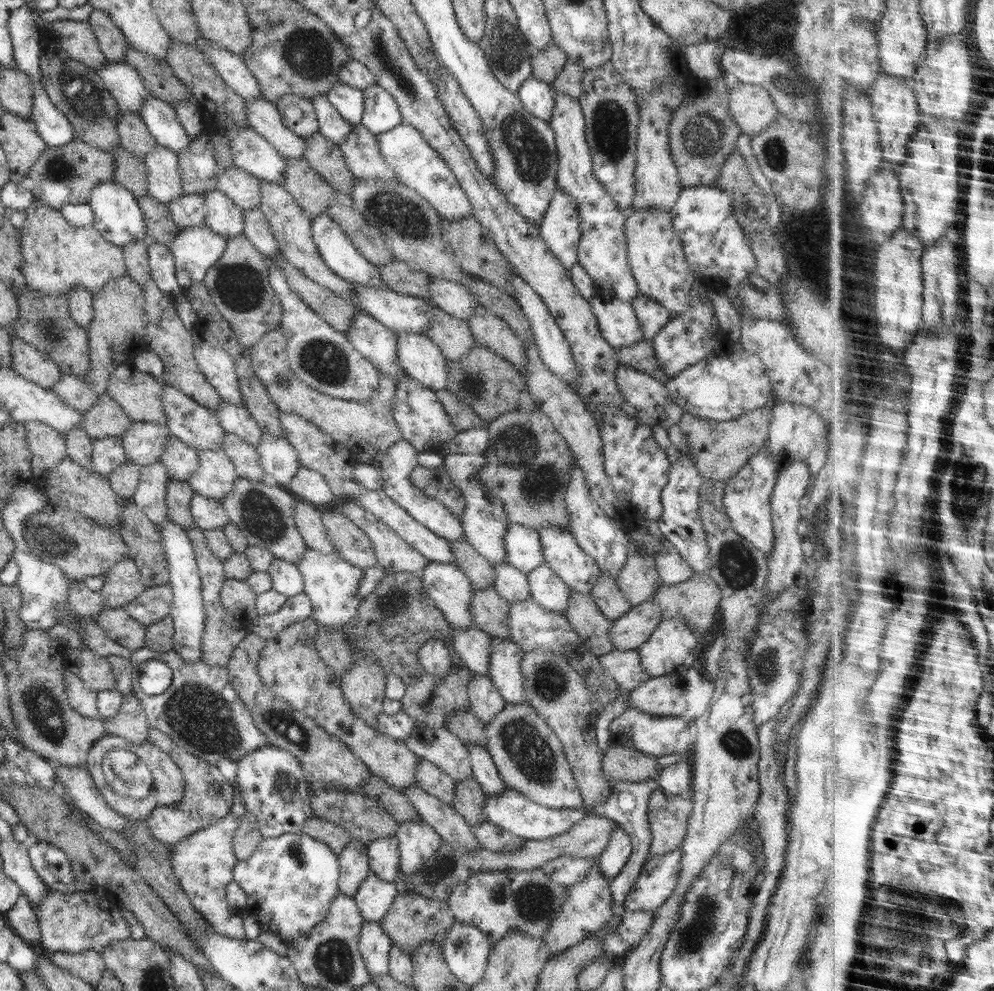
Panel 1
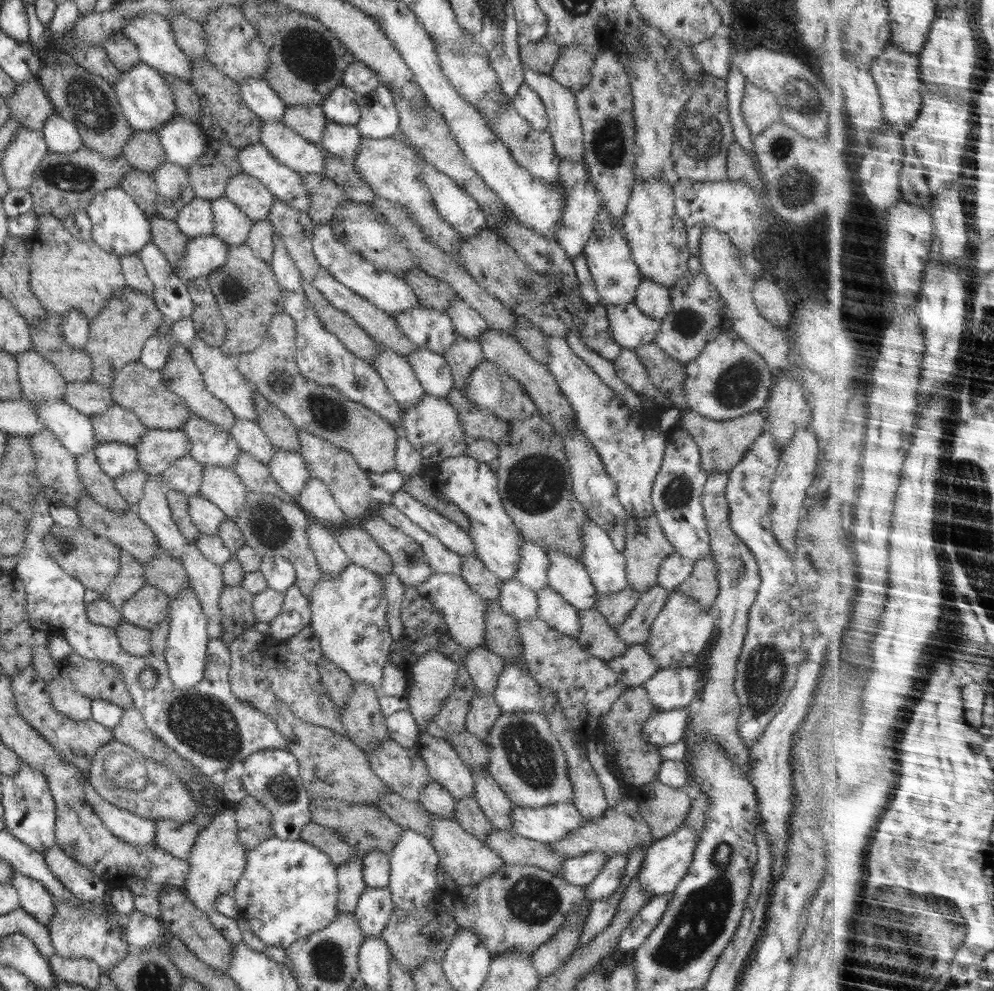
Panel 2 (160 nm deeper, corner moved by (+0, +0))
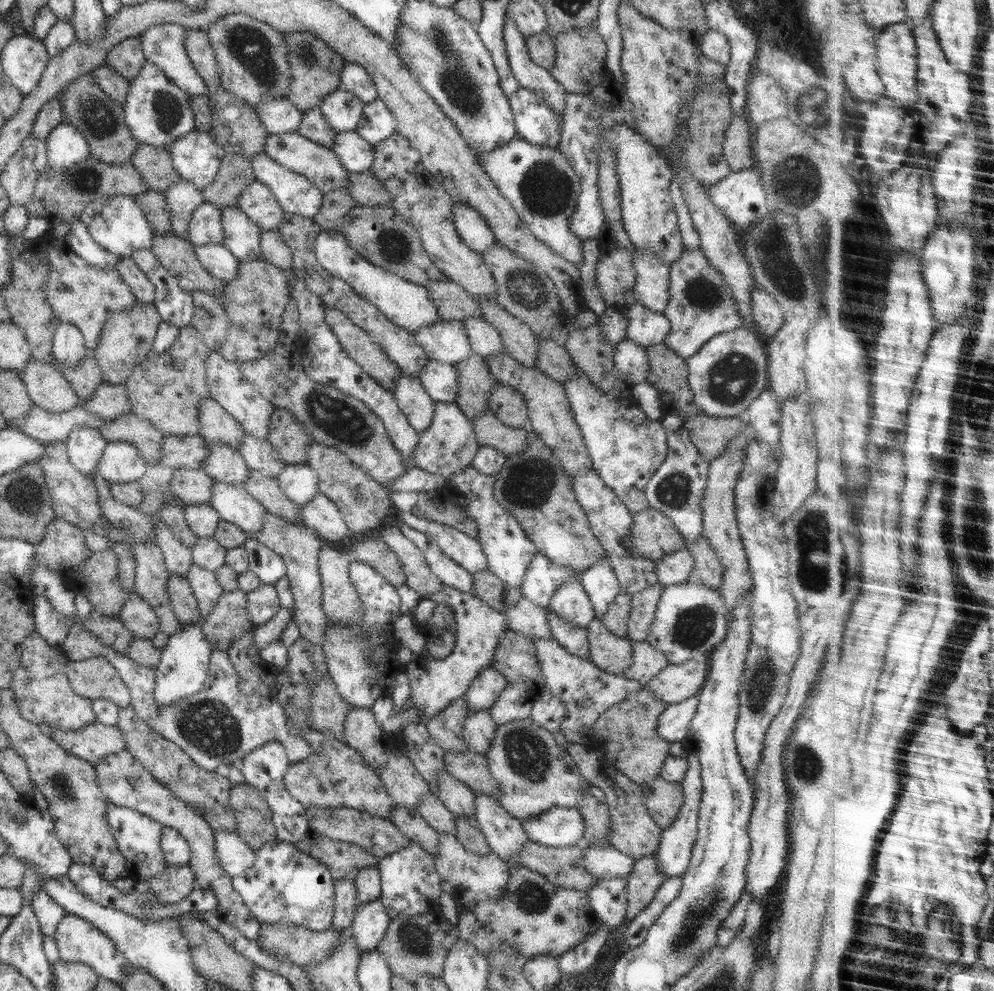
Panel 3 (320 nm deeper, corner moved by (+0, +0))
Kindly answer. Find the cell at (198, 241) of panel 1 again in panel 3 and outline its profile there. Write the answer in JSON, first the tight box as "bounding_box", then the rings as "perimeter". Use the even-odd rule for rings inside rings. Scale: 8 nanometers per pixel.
{"bounding_box":[194,244,239,282],"perimeter":[[[206,244],[194,246],[194,252],[202,268],[212,277],[222,282],[236,279],[239,261],[228,251],[228,248],[223,245]]]}

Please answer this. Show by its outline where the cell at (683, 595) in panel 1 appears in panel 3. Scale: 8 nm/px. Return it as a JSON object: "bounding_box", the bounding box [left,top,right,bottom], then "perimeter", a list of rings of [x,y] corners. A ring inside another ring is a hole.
{"bounding_box":[686,536,724,591],"perimeter":[[[704,536],[698,537],[693,543],[686,543],[686,548],[695,560],[687,581],[717,591],[722,588],[724,567],[709,540]]]}

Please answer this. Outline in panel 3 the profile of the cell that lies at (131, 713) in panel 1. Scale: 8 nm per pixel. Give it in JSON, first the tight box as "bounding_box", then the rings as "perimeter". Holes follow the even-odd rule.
{"bounding_box":[117,706,236,831],"perimeter":[[[131,706],[120,710],[117,728],[124,738],[125,750],[130,752],[132,757],[157,779],[157,782],[204,817],[214,831],[236,831],[236,818],[229,801],[233,784],[228,777],[197,766],[176,744],[154,732],[148,724],[144,724]]]}

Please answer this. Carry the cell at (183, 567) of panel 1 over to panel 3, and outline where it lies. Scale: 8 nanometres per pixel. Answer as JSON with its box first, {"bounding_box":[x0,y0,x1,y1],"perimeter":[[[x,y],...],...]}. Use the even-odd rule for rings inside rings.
{"bounding_box":[154,622,212,707],"perimeter":[[[191,622],[191,624],[182,624],[176,631],[174,636],[171,636],[166,643],[166,646],[161,649],[161,659],[158,666],[155,667],[156,671],[156,690],[154,690],[154,701],[162,707],[170,707],[172,703],[184,699],[184,697],[192,696],[204,687],[204,682],[210,673],[211,666],[211,652],[212,647],[209,640],[205,637],[200,627],[200,622]]]}

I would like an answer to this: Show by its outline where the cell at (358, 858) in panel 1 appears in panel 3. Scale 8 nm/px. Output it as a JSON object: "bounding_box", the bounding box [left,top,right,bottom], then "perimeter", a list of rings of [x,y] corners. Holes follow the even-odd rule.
{"bounding_box":[332,878,359,931],"perimeter":[[[353,878],[335,879],[335,907],[332,919],[332,928],[345,931],[354,920],[355,910],[359,905],[357,890]]]}

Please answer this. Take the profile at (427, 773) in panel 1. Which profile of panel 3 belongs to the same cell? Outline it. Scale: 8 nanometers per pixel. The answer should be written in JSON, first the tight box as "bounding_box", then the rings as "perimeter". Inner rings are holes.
{"bounding_box":[416,792,456,834],"perimeter":[[[431,792],[426,793],[416,809],[424,821],[439,834],[456,834],[456,818],[438,796],[434,796]]]}

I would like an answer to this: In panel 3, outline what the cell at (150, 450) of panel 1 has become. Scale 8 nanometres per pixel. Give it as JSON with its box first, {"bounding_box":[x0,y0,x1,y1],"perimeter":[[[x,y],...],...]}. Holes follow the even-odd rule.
{"bounding_box":[158,436,209,469],"perimeter":[[[164,436],[158,465],[171,469],[203,468],[209,455],[207,442],[196,436]]]}

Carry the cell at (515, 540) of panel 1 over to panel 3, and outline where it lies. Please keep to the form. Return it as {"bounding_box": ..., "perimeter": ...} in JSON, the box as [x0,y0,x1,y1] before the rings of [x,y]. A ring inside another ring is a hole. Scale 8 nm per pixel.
{"bounding_box":[521,552,573,609],"perimeter":[[[537,552],[524,575],[521,593],[534,604],[546,609],[558,587],[569,580],[573,573],[571,568],[551,562]]]}

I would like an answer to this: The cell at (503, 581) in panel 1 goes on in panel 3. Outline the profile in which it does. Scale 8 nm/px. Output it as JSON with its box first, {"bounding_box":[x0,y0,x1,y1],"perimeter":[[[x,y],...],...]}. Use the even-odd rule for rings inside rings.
{"bounding_box":[505,596,552,638],"perimeter":[[[525,596],[510,608],[505,609],[508,628],[524,636],[534,638],[551,638],[552,631],[547,621],[545,608],[534,604]]]}

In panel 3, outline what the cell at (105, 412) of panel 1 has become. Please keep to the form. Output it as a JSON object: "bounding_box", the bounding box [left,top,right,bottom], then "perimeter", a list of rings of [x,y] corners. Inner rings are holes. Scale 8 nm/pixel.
{"bounding_box":[100,412,164,465],"perimeter":[[[131,412],[106,421],[100,432],[108,443],[120,441],[139,448],[147,465],[159,464],[164,436],[149,420]]]}

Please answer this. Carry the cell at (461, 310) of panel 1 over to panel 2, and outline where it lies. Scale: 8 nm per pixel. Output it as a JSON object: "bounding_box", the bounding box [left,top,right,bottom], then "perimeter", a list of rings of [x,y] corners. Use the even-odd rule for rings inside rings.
{"bounding_box":[446,297,489,341],"perimeter":[[[459,297],[451,302],[446,314],[451,318],[455,333],[468,340],[478,341],[489,328],[484,317]]]}

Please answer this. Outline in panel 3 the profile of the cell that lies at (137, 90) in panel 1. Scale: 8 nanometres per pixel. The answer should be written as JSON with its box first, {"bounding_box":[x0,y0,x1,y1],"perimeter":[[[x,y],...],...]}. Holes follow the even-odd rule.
{"bounding_box":[123,60,195,149],"perimeter":[[[147,60],[138,76],[129,82],[129,91],[123,104],[125,123],[139,144],[168,149],[177,138],[195,130],[189,103],[191,95],[178,88],[158,66]]]}

